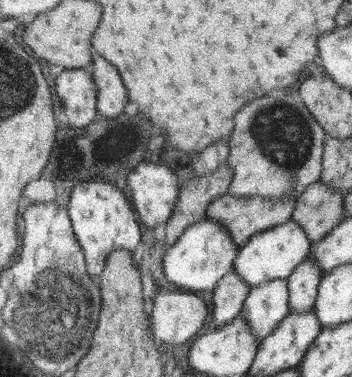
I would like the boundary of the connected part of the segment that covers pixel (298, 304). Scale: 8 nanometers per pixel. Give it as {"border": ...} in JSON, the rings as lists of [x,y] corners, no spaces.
{"border":[[[312,260],[301,262],[289,279],[291,290],[291,313],[313,310],[317,289],[321,280],[321,268]]]}

